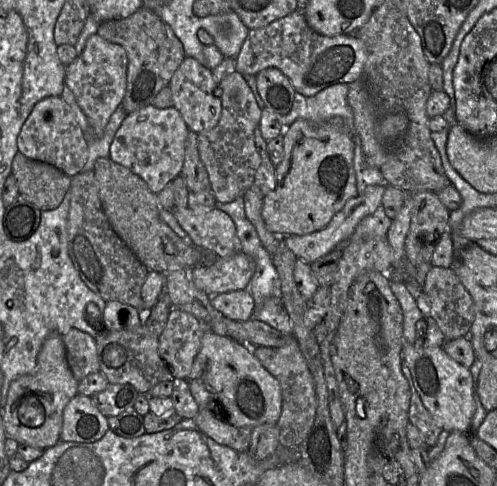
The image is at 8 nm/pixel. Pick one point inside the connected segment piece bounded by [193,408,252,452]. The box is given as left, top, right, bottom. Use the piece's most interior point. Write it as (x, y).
(213, 424)

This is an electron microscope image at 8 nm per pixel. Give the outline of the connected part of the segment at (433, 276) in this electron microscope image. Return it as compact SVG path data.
M432 266L426 274L416 302L425 317L435 320L446 341L460 337L468 338L475 319L474 304L469 292L452 268Z

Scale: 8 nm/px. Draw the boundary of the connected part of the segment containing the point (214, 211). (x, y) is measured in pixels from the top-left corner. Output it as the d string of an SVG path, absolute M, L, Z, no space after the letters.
M174 207L172 212L182 229L187 233L187 239L204 252L208 252L217 257L229 257L241 251L235 224L231 217L224 211L216 207Z

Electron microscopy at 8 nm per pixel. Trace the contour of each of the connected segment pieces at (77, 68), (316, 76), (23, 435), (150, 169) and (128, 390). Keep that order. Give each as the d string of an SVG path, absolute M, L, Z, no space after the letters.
M98 33L92 34L87 39L83 51L65 67L64 83L74 94L94 134L101 136L111 115L125 96L127 83L125 49L119 44L103 39Z
M300 5L287 16L269 23L267 26L250 29L236 57L236 71L242 75L256 76L262 70L278 68L290 80L295 91L306 96L314 96L319 91L338 83L349 84L362 78L367 51L363 42L355 35L340 34L324 36L314 31L307 23Z
M51 333L44 341L38 356L38 371L15 379L3 407L7 438L46 450L61 441L63 413L66 405L78 394L79 381L75 379L66 359L62 335Z
M149 105L126 115L110 145L109 158L141 177L153 193L159 194L181 174L188 132L189 128L175 107L159 109Z
M110 384L101 392L91 396L93 404L105 416L115 416L133 409L139 392L129 384Z

